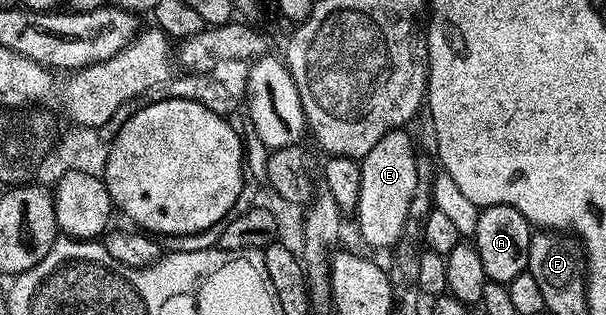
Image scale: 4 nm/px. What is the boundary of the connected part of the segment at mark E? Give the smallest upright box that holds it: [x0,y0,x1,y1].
[354,130,418,249]

